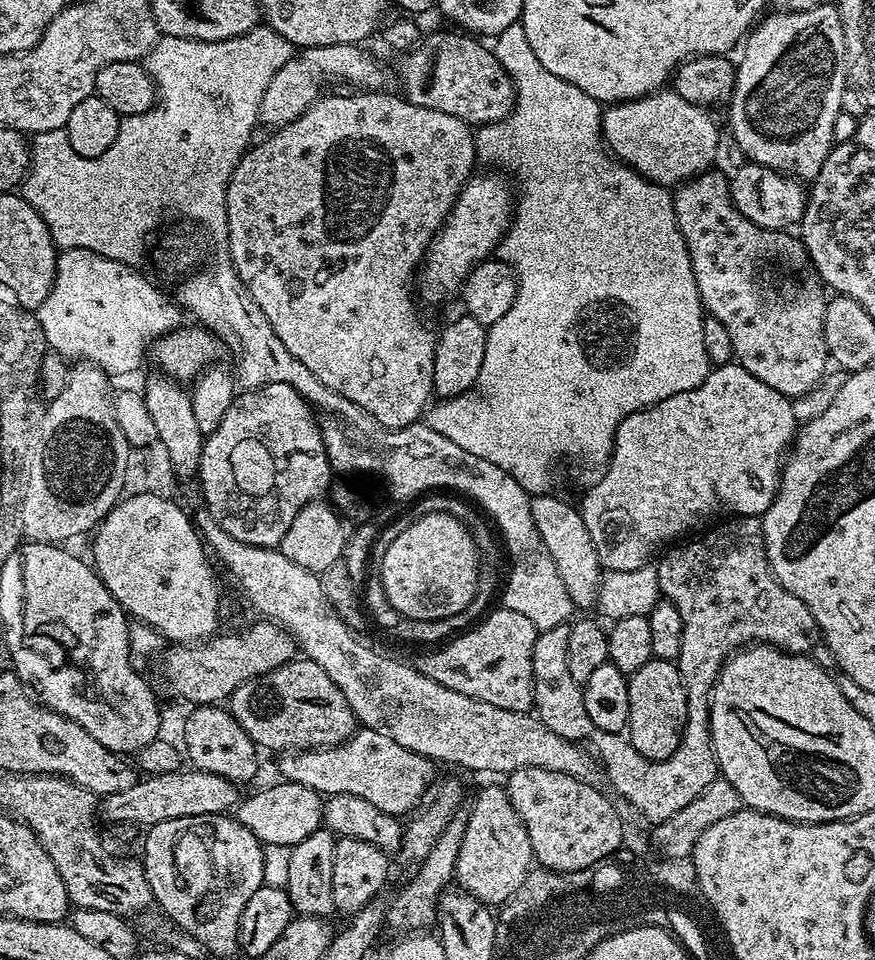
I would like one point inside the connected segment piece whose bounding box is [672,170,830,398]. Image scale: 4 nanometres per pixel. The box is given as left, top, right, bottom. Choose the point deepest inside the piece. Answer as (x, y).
(746, 274)

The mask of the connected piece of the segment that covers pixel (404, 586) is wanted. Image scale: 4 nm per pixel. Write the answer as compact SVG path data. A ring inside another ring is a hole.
M431 512L418 518L391 543L378 562L378 575L390 606L401 617L414 620L449 618L471 604L478 586L480 554L468 532L468 527L448 513Z

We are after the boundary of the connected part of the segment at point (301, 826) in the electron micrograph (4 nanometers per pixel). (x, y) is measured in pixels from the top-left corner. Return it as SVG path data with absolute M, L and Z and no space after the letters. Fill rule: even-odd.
M279 783L272 784L269 788L254 793L253 796L245 795L236 805L234 816L242 826L246 826L246 830L250 830L259 838L261 844L293 847L322 828L324 800L320 793L312 790L310 786Z

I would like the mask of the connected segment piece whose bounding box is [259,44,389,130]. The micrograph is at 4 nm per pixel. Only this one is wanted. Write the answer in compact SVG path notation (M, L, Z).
M339 44L338 46L318 46L317 48L299 49L274 74L270 86L266 86L262 105L259 106L259 121L268 127L268 130L284 128L294 122L310 107L314 101L320 99L327 84L341 80L344 84L353 84L351 87L365 92L378 92L389 87L388 72L367 52L367 47L359 44Z

